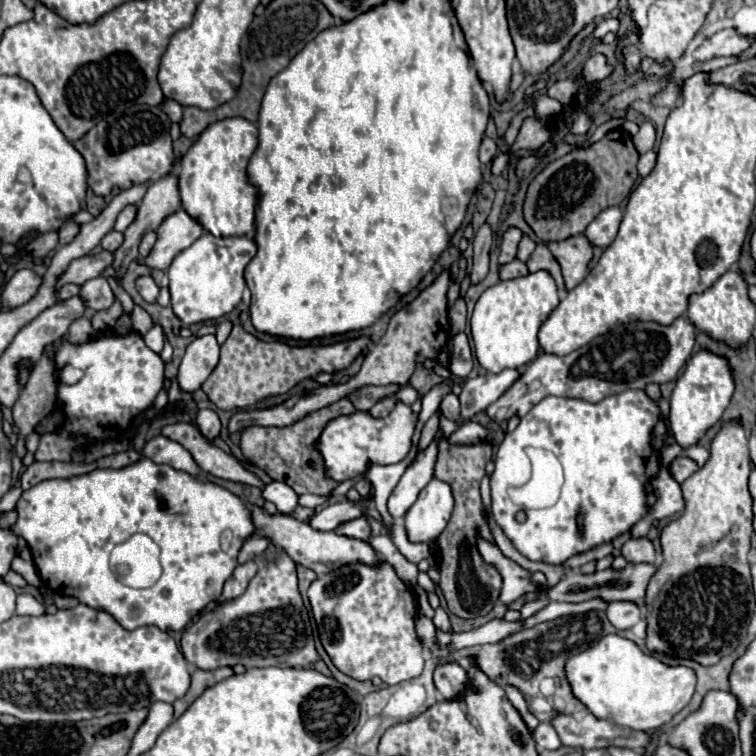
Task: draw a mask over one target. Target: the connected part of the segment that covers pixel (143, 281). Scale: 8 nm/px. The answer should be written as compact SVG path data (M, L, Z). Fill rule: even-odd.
M140 276L140 278L136 280L136 288L138 288L140 296L142 296L146 302L156 302L160 288L156 286L156 282L154 282L150 276Z

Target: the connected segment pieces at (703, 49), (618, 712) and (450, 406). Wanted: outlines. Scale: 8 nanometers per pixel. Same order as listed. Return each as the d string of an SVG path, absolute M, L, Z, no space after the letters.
M724 28L710 38L702 40L702 44L692 52L696 60L708 60L714 56L732 56L748 50L752 46L752 38L740 34L736 28Z
M610 634L586 652L574 654L566 664L574 696L580 698L596 718L614 718L632 730L650 730L672 720L692 698L696 676L686 666L666 666L644 654L632 640Z
M450 392L450 394L446 394L446 396L442 398L442 404L440 404L442 414L444 414L446 418L450 418L450 420L464 422L464 420L458 416L458 408L460 408L460 402L458 402L458 396L456 396L454 392Z

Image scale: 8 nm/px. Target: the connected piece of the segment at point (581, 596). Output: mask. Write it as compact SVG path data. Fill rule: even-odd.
M628 564L624 570L616 572L616 570L602 570L602 572L594 572L594 574L576 574L576 576L568 576L562 578L558 582L556 588L552 588L548 592L550 600L554 602L582 602L582 600L590 600L600 596L606 602L614 602L614 600L632 600L636 604L642 604L644 600L644 592L648 586L650 576L656 572L656 568L652 564Z

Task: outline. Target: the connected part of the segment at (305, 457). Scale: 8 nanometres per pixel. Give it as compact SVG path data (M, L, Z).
M344 398L338 400L336 404L330 404L328 408L320 408L320 412L310 412L308 416L304 416L304 420L298 420L296 424L284 428L264 428L264 426L244 428L240 436L240 450L248 462L264 470L272 480L288 484L296 494L326 496L338 484L324 476L324 468L320 466L320 454L314 450L314 442L328 420L350 412L354 412L354 406L348 398Z

